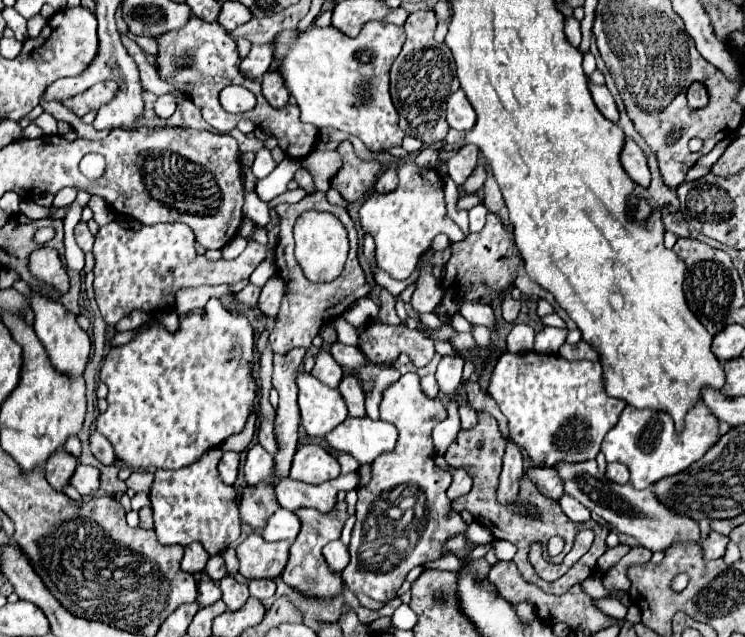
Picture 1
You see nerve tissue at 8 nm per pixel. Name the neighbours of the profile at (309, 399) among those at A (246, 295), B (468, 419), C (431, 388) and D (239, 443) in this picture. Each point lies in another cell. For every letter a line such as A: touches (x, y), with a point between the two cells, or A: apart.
A: apart
B: apart
C: apart
D: apart

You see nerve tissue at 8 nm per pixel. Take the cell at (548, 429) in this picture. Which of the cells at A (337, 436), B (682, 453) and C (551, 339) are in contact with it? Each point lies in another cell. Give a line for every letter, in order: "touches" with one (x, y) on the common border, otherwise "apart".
A: apart
B: touches (611, 427)
C: touches (545, 353)

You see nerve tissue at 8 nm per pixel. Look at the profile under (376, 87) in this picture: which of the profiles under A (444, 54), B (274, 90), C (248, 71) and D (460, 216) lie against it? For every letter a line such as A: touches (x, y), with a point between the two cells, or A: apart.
A: touches (389, 83)
B: touches (284, 82)
C: touches (272, 50)
D: apart

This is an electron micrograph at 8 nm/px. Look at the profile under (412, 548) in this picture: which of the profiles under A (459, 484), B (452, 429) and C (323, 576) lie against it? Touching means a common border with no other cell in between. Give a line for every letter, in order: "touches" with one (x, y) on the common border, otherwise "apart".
A: touches (449, 485)
B: touches (434, 428)
C: touches (355, 504)

